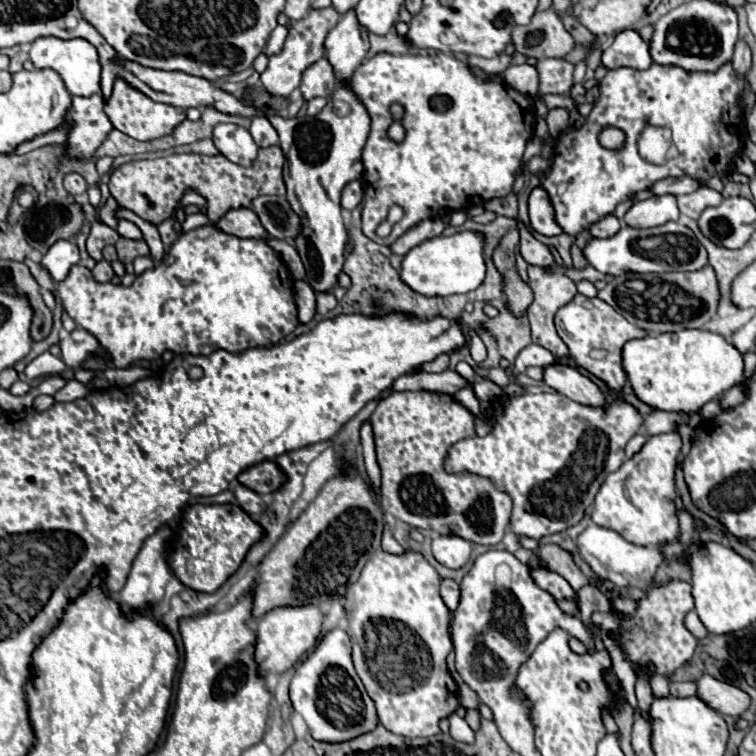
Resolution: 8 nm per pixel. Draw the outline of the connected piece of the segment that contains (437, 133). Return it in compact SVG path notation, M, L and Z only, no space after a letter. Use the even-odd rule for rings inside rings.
M376 54L374 58L370 58L366 64L360 64L356 70L354 70L354 76L350 80L352 84L352 90L358 94L358 98L364 102L370 118L372 118L372 130L370 130L370 136L368 136L368 142L364 146L364 152L362 152L362 162L364 162L364 208L362 208L362 230L364 234L378 242L378 244L386 244L390 246L398 236L402 236L408 228L412 228L416 222L424 220L424 218L432 218L432 216L438 216L440 210L468 210L476 204L484 204L486 200L490 198L504 198L512 192L512 184L514 184L514 178L516 178L516 170L520 168L520 162L522 162L522 154L524 154L524 148L526 148L526 142L532 138L534 134L534 106L532 106L532 100L526 96L526 94L520 94L518 90L514 90L512 86L508 86L502 76L498 78L490 78L490 80L480 80L476 78L468 64L466 62L460 62L456 60L454 56L446 56L446 54L406 54L406 56L396 56L396 54ZM392 104L400 104L404 108L404 116L402 116L402 126L406 130L406 136L402 142L394 142L390 136L388 136L388 128L390 124L394 122L392 118L392 112L390 112L390 106ZM392 204L400 204L404 208L404 218L400 222L396 222L392 226L392 232L390 236L386 238L380 238L376 234L376 228L386 220L388 216L388 208Z

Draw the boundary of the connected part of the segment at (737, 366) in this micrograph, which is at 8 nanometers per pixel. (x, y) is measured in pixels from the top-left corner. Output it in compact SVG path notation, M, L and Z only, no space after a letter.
M680 330L680 332L666 332L660 336L646 336L640 340L630 340L624 344L622 350L622 362L624 370L628 374L628 380L636 392L636 396L656 408L666 412L686 412L690 416L690 428L698 428L702 422L702 406L722 392L734 388L736 384L742 384L744 380L744 358L742 354L720 334L708 332L708 330Z

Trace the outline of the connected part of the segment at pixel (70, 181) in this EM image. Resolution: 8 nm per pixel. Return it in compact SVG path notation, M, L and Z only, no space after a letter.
M68 174L64 178L64 188L68 190L68 194L78 196L78 194L84 194L88 186L86 186L86 180L80 174Z

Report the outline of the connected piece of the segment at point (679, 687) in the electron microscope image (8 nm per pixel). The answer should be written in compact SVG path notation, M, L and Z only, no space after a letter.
M672 682L670 684L670 694L672 696L686 698L686 696L696 696L696 692L698 692L696 682Z

